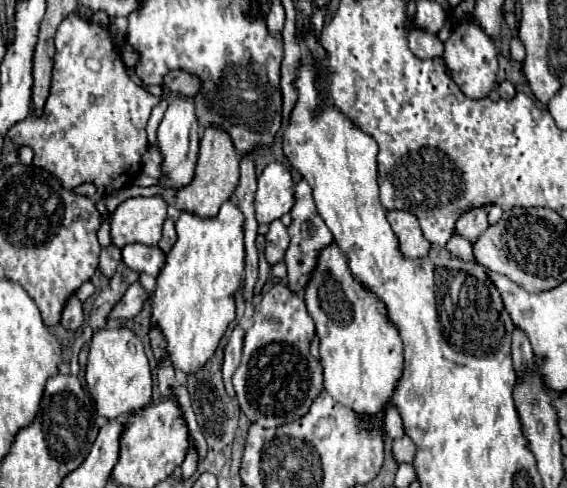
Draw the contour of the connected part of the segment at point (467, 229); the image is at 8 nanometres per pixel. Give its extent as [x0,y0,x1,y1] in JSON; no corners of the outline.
[456,207,488,243]

